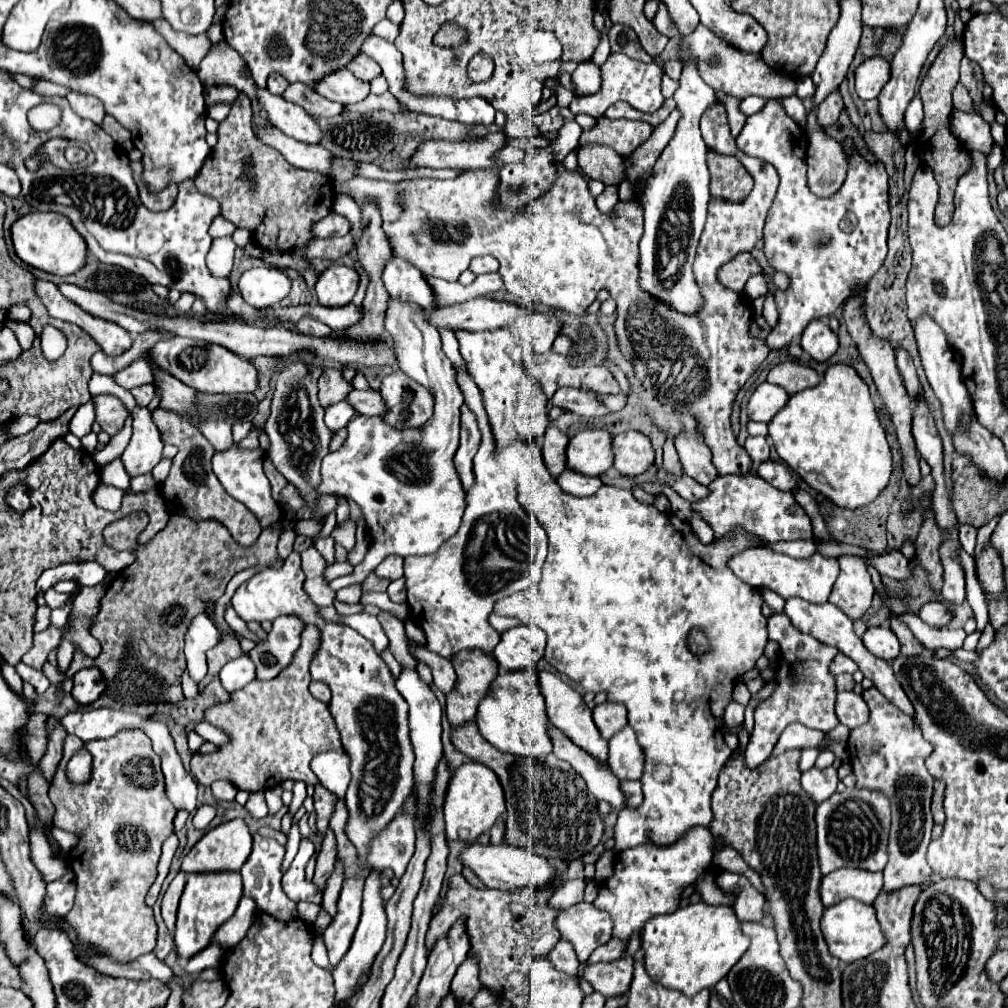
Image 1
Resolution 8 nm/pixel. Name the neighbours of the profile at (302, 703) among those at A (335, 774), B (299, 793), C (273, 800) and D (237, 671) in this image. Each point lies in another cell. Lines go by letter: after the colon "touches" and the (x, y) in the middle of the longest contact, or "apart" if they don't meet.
A: touches (314, 757)
B: touches (301, 780)
C: touches (271, 786)
D: touches (243, 686)

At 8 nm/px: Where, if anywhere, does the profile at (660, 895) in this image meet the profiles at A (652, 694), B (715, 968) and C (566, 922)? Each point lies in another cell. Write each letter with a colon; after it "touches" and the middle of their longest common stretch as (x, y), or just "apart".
A: touches (662, 844)
B: touches (657, 914)
C: touches (605, 913)

